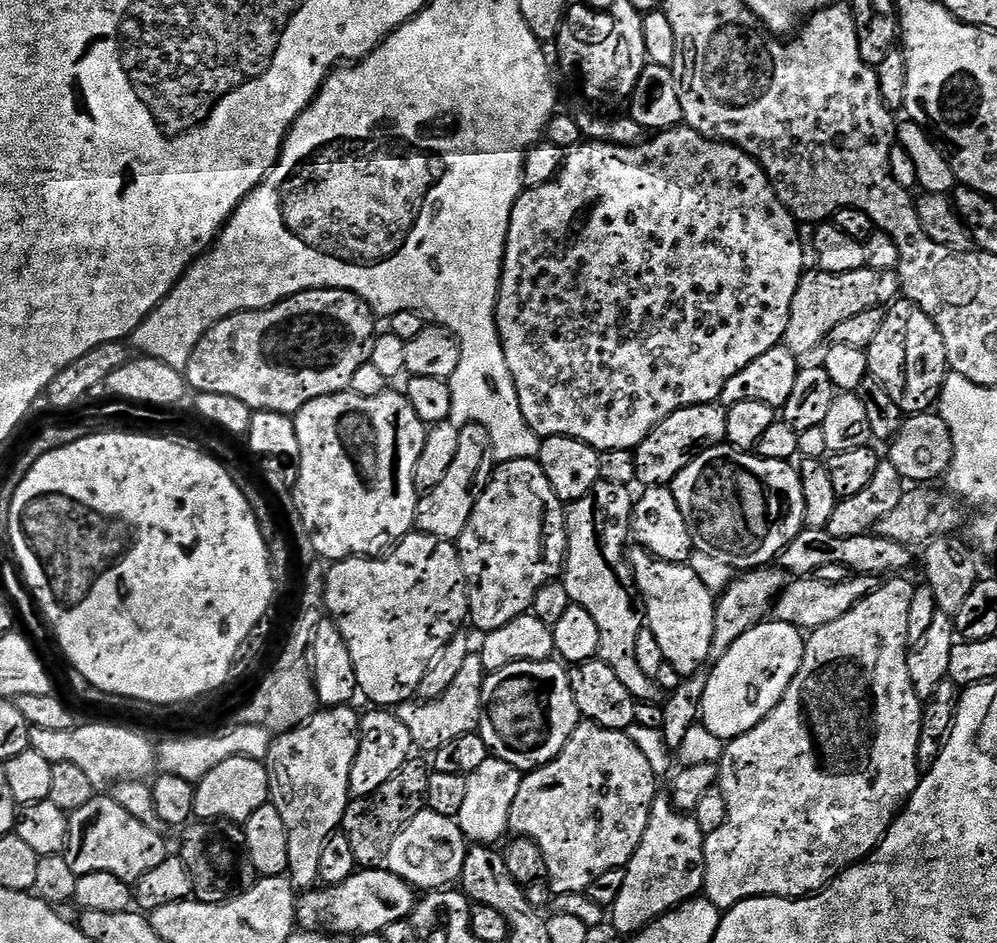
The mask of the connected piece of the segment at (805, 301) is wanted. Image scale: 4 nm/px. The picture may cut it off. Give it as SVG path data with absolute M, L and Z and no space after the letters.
M866 267L862 270L850 270L846 274L805 271L794 296L783 343L787 344L797 357L804 358L807 352L814 351L820 343L823 345L832 332L842 326L842 322L846 322L846 318L854 318L854 314L862 314L871 308L891 305L901 292L900 273L891 268Z

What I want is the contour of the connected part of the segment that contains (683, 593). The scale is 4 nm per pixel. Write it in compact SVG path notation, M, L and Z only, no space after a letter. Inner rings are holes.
M640 546L631 549L630 563L636 578L636 587L642 593L646 626L662 646L664 663L674 666L681 677L697 675L703 669L700 667L704 663L707 665L712 656L717 597L706 590L706 586L702 586L698 574L694 574L688 564L671 564L658 560Z

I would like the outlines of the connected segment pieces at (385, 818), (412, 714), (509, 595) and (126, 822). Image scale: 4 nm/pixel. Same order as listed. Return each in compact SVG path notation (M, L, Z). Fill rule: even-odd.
M419 758L405 762L402 770L388 779L383 786L378 786L374 794L355 797L349 803L342 831L346 838L350 838L350 846L354 849L354 858L361 869L383 868L388 863L390 846L394 846L394 838L413 820L419 812L425 811L428 799L426 788L430 768Z
M474 654L466 658L462 671L458 678L450 684L450 690L442 694L437 700L427 702L409 702L401 704L395 709L396 716L402 722L406 722L406 728L410 730L413 745L428 754L435 754L446 742L454 742L454 738L462 738L462 734L470 734L477 731L480 719L484 713L482 706L482 688L484 686L485 670L482 666L482 658Z
M535 459L497 463L492 481L466 522L458 541L464 582L468 586L470 624L487 634L514 622L531 609L542 586L563 573L568 555L566 504L554 494Z
M98 794L82 810L74 810L68 817L68 851L66 853L70 862L70 870L74 870L76 876L85 876L86 874L115 874L122 878L127 884L135 885L137 880L142 878L149 870L154 870L154 866L160 865L164 859L170 855L170 848L164 841L165 837L156 832L150 826L145 826L138 822L118 802L114 802L111 795Z

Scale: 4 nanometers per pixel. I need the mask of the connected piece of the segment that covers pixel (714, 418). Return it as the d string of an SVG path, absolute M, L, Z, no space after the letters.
M719 403L695 404L689 408L679 408L670 414L649 434L634 453L636 456L636 480L644 486L668 486L672 480L698 458L711 448L725 443L726 420L728 413Z

